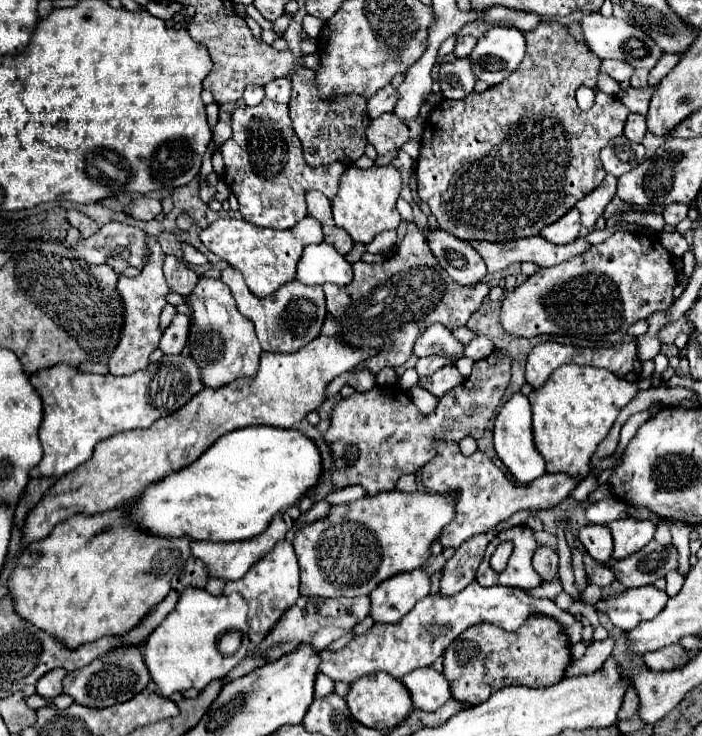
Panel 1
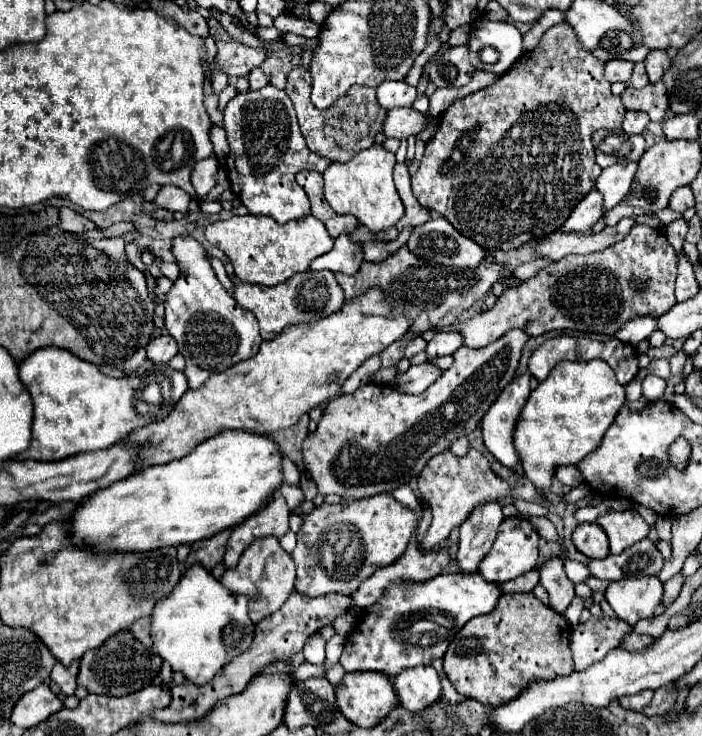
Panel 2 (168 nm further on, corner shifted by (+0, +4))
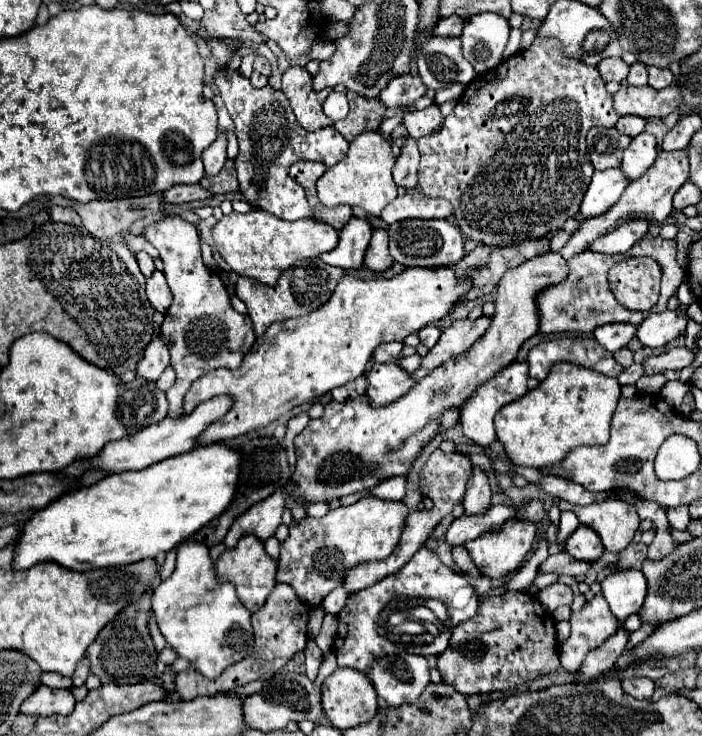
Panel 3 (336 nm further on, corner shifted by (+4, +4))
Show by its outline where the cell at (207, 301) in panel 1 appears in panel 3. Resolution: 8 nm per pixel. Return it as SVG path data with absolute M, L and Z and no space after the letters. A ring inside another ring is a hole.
M179 215L165 217L159 223L147 225L143 229L143 237L159 251L165 277L169 289L173 293L173 305L165 313L165 321L161 325L163 341L171 353L171 367L175 371L175 383L167 391L169 417L183 415L183 397L189 391L191 383L201 375L215 371L219 367L237 369L243 355L257 341L251 319L247 315L239 315L229 301L227 289L221 277L203 265L201 245L195 225L183 221Z

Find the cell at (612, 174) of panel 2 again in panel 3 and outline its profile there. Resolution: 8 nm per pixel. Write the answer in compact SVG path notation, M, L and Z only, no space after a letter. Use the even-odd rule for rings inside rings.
M641 133L635 135L629 143L629 147L623 151L625 153L625 161L621 163L621 169L625 171L625 177L629 181L637 179L639 175L643 175L655 161L657 157L657 139L651 133Z

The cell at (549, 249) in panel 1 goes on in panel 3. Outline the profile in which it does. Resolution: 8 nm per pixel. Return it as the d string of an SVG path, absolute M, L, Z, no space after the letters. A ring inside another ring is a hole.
M645 221L623 223L617 229L603 235L601 239L597 239L591 245L591 249L599 251L599 253L609 253L609 255L627 253L635 245L635 241L639 241L647 233L647 227L649 227L649 223L645 223Z

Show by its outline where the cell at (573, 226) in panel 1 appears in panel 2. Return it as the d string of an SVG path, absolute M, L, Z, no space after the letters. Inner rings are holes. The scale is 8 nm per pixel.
M593 189L589 191L589 195L585 195L585 199L581 199L581 203L575 207L575 211L569 215L569 219L563 223L563 231L567 233L581 233L591 229L599 219L603 217L601 211L601 195Z

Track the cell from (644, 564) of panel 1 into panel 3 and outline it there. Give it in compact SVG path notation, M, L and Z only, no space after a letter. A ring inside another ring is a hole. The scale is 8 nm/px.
M567 551L549 555L541 565L539 565L539 573L557 573L557 575L573 575L573 577L581 577L591 569L593 563L581 563L577 559L573 559Z

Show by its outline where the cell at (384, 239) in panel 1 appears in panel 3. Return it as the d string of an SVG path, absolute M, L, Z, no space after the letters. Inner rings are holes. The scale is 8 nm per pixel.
M407 191L405 195L399 195L381 211L381 219L391 225L395 221L407 219L407 217L419 217L419 219L447 219L453 215L453 207L445 199L431 199L423 195L421 191Z

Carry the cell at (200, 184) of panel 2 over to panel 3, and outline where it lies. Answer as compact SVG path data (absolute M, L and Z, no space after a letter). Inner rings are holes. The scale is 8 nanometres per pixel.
M219 133L211 147L203 151L203 164L207 175L217 175L227 161L227 137Z

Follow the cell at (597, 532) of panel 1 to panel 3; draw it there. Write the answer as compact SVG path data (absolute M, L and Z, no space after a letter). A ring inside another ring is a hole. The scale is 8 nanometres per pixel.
M579 527L567 541L565 551L573 555L573 559L581 561L597 561L603 555L601 539L597 539L595 531L589 531L589 527Z

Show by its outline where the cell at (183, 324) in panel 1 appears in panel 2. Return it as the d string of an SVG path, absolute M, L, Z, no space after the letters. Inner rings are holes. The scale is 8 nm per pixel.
M159 335L151 339L147 347L147 359L153 363L169 363L173 355L177 355L177 343L171 335Z

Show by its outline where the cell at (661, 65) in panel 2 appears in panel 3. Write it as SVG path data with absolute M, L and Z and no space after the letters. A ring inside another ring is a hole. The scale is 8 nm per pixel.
M647 67L649 71L649 87L653 89L665 89L673 83L673 73L669 69L659 69L659 67Z

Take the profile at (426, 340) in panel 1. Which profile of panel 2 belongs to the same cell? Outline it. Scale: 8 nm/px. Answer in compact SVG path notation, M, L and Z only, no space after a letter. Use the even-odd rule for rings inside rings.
M413 337L413 339L407 343L407 347L405 347L405 357L409 359L409 357L425 351L425 345L427 345L427 343L425 343L423 337Z

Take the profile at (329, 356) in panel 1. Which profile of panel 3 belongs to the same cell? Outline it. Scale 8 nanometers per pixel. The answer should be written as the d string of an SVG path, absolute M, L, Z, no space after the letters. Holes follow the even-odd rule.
M445 265L405 267L405 271L391 279L355 279L353 275L343 275L329 303L301 319L277 321L259 337L259 347L251 351L259 353L257 363L251 363L249 357L245 357L239 371L217 369L197 379L187 391L183 415L189 415L191 407L197 407L211 397L231 395L235 397L231 411L209 425L207 431L201 433L199 443L229 441L247 431L265 427L283 413L361 377L369 355L377 345L403 341L421 327L451 315L471 285L473 279L457 277L455 271Z

